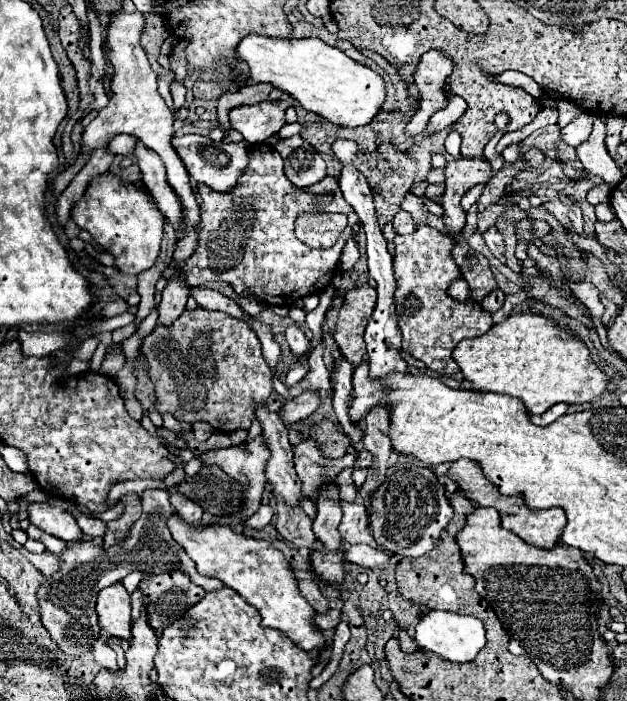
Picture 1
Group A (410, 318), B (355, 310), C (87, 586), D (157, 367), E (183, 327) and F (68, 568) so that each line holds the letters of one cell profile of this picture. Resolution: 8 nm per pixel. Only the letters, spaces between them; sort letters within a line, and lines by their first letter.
A
B
C F
D E

